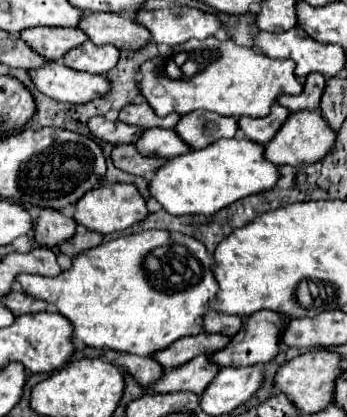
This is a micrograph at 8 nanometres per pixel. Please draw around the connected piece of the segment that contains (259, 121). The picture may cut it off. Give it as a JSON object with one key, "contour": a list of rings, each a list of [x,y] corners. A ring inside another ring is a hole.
{"contour":[[[274,104],[270,116],[266,118],[250,118],[250,116],[242,116],[238,120],[240,124],[240,130],[246,138],[258,142],[258,144],[266,144],[270,142],[276,132],[282,128],[282,124],[286,122],[286,118],[290,116],[290,110],[280,106],[280,104]]]}

